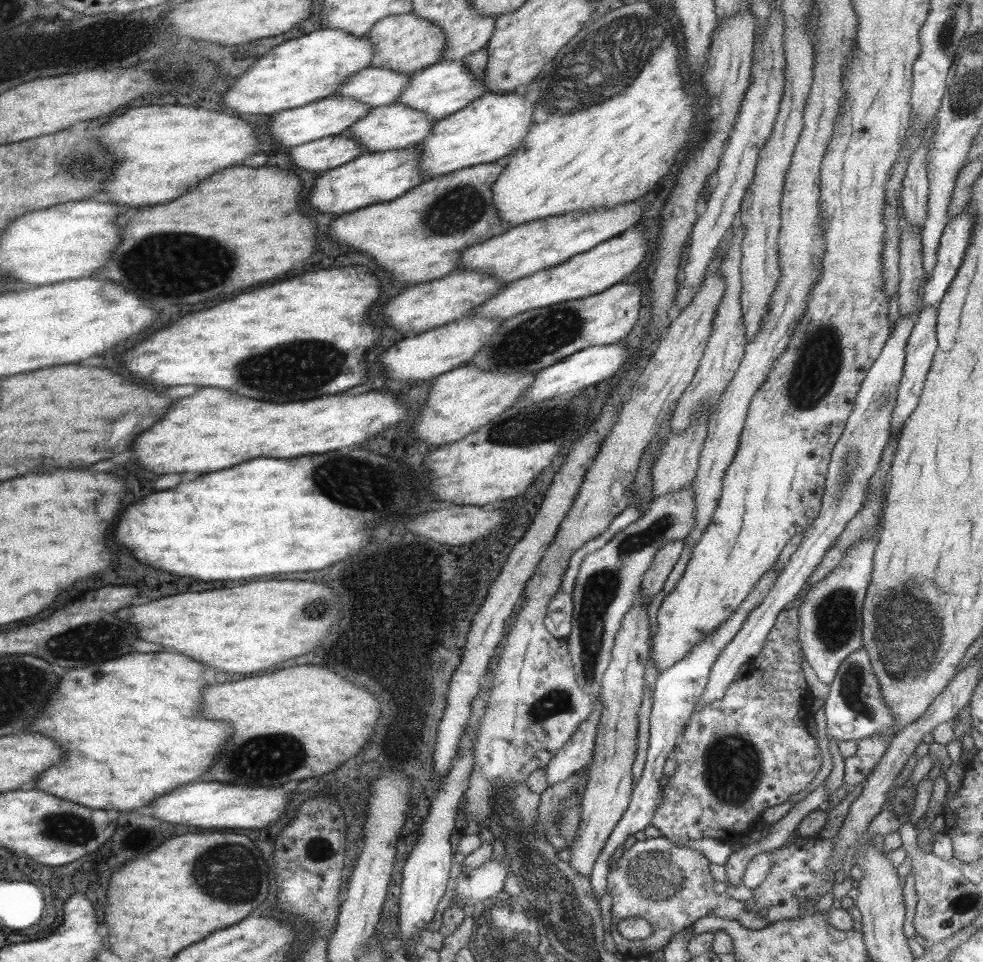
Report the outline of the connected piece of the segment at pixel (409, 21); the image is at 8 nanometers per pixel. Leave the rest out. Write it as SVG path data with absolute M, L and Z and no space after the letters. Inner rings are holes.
M411 11L407 14L389 15L382 18L371 26L367 37L373 47L373 58L371 58L369 66L380 66L408 75L439 63L443 50L445 50L445 35L443 35L441 27Z

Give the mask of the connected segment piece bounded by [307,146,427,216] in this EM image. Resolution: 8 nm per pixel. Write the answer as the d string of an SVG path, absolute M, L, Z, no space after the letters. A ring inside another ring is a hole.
M414 146L360 154L357 158L332 168L329 172L323 172L317 178L317 184L313 186L311 198L307 198L307 202L319 212L331 212L341 216L369 204L375 205L394 200L427 179L423 178L423 173L419 173L417 167L419 156L420 151L417 151Z

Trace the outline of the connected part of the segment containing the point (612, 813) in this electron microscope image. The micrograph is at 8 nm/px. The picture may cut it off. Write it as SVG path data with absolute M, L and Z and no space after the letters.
M642 587L637 590L631 609L627 610L621 618L621 626L617 630L614 639L614 648L611 650L611 661L602 676L602 688L598 691L599 699L601 699L601 712L597 718L597 726L595 726L596 738L594 740L594 750L590 768L588 769L585 788L580 795L580 814L579 814L579 829L575 833L573 843L568 845L569 849L569 864L574 872L581 877L589 878L591 868L594 866L598 854L605 845L606 840L614 830L614 826L618 824L622 815L627 810L629 796L631 792L631 764L635 755L635 734L637 734L637 710L639 710L639 702L641 702L641 694L643 694L643 666L647 660L647 640L649 640L649 624L647 624L647 600L641 594Z

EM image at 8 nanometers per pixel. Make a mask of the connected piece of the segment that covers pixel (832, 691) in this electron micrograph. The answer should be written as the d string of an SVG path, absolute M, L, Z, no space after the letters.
M863 648L847 654L842 664L838 666L834 680L829 685L827 697L823 702L825 716L825 736L828 740L839 744L846 740L858 741L874 735L879 729L893 727L893 716L889 706L881 698L879 684L875 680L875 672L871 670L871 662Z

